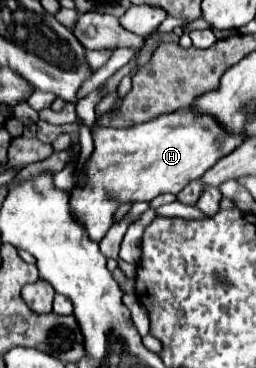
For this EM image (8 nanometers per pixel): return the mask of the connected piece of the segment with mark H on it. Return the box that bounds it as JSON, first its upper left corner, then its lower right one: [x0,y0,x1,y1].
[69,111,227,241]

